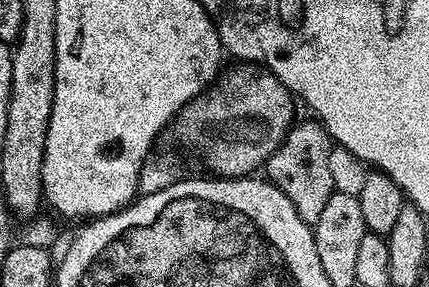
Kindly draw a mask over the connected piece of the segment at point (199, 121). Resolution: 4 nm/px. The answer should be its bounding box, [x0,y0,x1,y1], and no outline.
[172,63,296,179]

